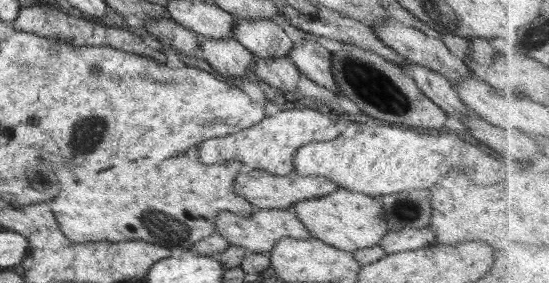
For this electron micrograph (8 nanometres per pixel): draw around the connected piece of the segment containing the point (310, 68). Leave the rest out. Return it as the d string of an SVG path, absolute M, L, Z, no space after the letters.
M305 40L303 44L294 45L289 55L295 67L311 81L326 87L335 94L342 94L331 71L331 52L315 40Z

